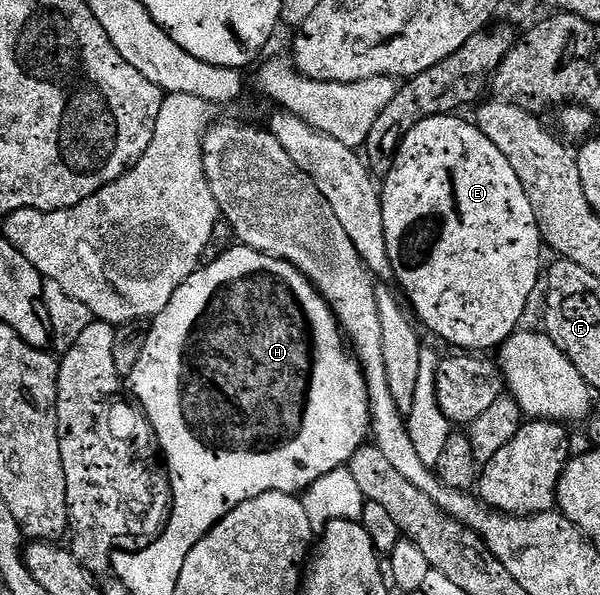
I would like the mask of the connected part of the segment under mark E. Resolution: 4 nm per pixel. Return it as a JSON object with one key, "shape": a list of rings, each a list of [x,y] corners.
{"shape":[[[462,115],[434,116],[425,118],[425,122],[417,122],[409,134],[399,144],[399,153],[395,155],[393,170],[381,184],[383,198],[383,217],[385,218],[385,242],[391,259],[391,271],[394,279],[399,279],[403,287],[402,295],[409,305],[410,311],[417,317],[418,323],[435,336],[440,336],[447,344],[452,344],[455,350],[483,350],[479,348],[498,349],[510,336],[514,336],[523,315],[527,312],[527,303],[535,292],[535,287],[541,284],[541,269],[543,264],[543,252],[545,245],[543,236],[537,226],[537,214],[533,214],[533,205],[529,203],[529,197],[525,195],[525,186],[521,186],[521,178],[517,178],[517,170],[509,166],[509,158],[481,134],[478,124],[470,119],[462,120]]]}

